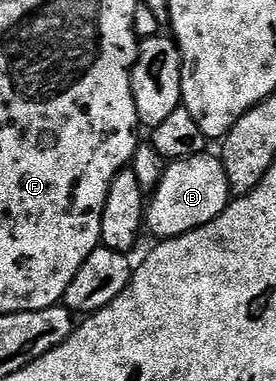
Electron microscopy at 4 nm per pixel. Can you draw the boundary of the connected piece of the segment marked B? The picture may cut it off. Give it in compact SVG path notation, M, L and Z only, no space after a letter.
M202 151L196 157L170 161L159 187L152 190L145 210L144 228L154 233L154 238L164 239L187 235L215 219L229 206L231 194L229 180L220 156Z

